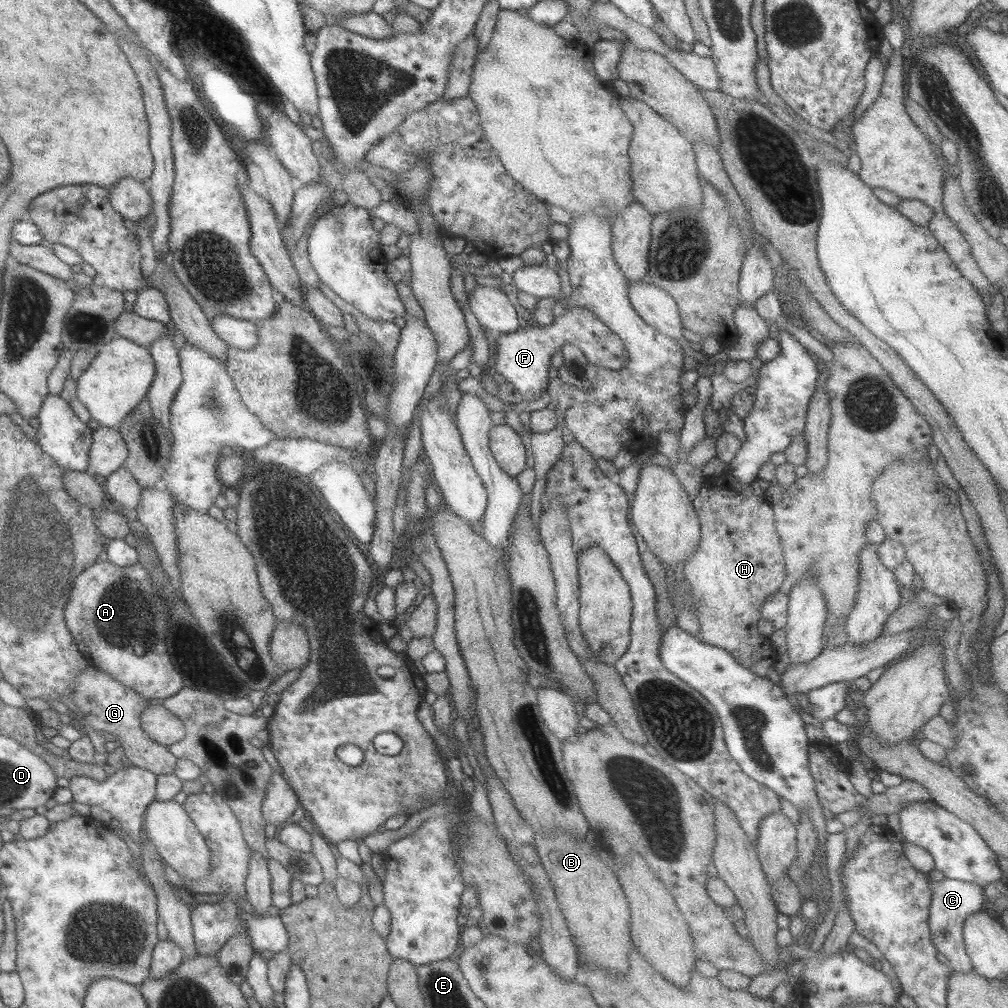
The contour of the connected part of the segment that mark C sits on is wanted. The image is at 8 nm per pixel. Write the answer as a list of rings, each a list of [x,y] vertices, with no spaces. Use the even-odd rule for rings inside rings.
[[[927,874],[927,881],[932,889],[932,904],[929,907],[929,919],[927,920],[932,944],[936,947],[937,952],[946,956],[947,963],[952,971],[968,972],[973,966],[965,947],[963,926],[968,915],[988,908],[984,887],[973,882],[946,877],[943,880],[936,881],[929,874]]]

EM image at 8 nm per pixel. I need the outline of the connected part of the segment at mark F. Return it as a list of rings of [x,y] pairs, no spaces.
[[[574,306],[566,311],[556,311],[553,323],[537,328],[531,325],[519,326],[513,333],[495,334],[498,356],[493,367],[494,372],[502,374],[530,402],[544,394],[542,391],[549,384],[548,369],[550,358],[560,351],[563,344],[574,344],[601,371],[618,372],[629,365],[629,352],[621,338],[608,328],[593,312],[581,306]]]

